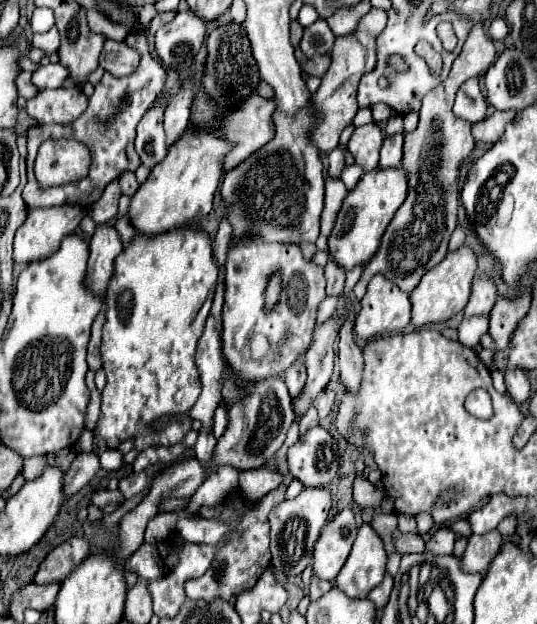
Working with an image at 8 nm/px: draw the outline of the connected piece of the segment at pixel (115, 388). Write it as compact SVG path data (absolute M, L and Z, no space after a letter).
M174 228L172 232L158 236L138 232L116 258L106 292L106 322L100 344L102 368L108 382L102 390L100 418L94 430L94 434L106 442L108 450L118 450L118 444L128 438L136 438L136 450L146 450L154 444L172 446L178 444L178 440L182 440L190 430L190 420L174 422L160 434L152 434L148 428L160 416L188 414L200 396L200 374L194 362L194 352L214 300L216 280L218 268L212 260L210 238L204 230Z

